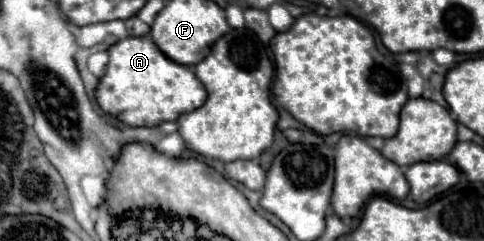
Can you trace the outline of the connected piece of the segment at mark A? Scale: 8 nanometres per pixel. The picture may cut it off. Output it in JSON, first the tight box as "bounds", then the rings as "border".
{"bounds":[96,35,206,127],"border":[[[148,35],[126,37],[110,45],[108,57],[106,73],[96,87],[96,101],[104,113],[130,127],[154,127],[162,121],[176,121],[178,115],[194,111],[206,101],[206,89],[194,71],[162,55]]]}

